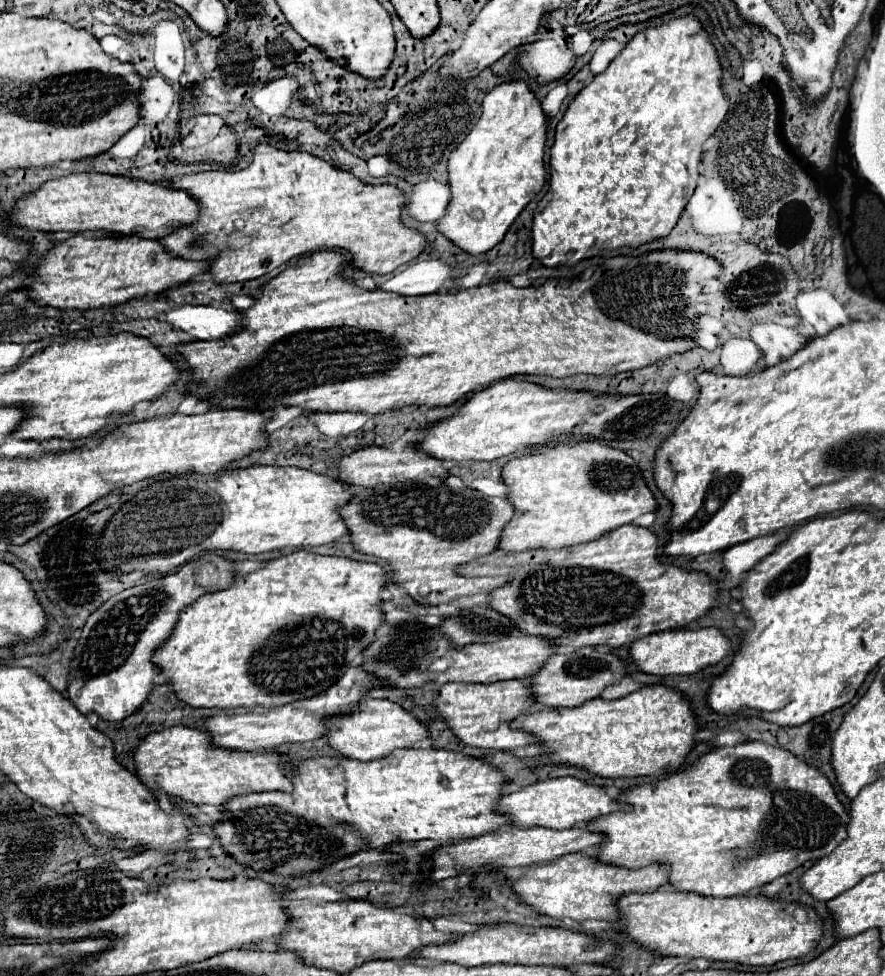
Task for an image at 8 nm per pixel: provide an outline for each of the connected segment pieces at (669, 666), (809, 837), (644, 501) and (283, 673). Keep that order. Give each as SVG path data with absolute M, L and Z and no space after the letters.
M699 628L699 630L671 630L657 632L651 636L637 638L629 646L629 656L635 668L643 674L673 676L673 674L695 674L709 664L719 662L731 652L731 642L717 628Z
M741 742L737 746L715 748L691 766L657 782L631 786L617 798L619 802L627 802L631 810L617 810L587 822L589 832L605 836L595 858L621 868L643 868L647 864L667 866L669 886L699 896L745 896L803 866L807 860L815 862L831 854L847 838L849 814L839 804L829 780L817 768L787 754L787 750L765 742Z
M567 440L555 442L533 454L525 454L509 460L501 470L501 480L509 488L507 500L515 514L503 528L497 550L503 552L525 552L537 548L565 548L581 542L589 542L611 532L617 526L633 522L637 516L655 510L655 498L643 482L639 466L623 450L593 442L593 440Z
M297 550L291 554L279 556L275 560L269 560L265 568L259 568L247 576L235 578L235 582L229 588L203 594L191 606L185 606L185 610L179 612L179 622L177 622L175 630L171 632L171 638L167 638L167 642L163 642L163 646L159 646L159 650L155 650L155 658L151 658L151 662L155 660L155 666L159 666L159 670L165 674L165 682L173 688L175 696L189 706L201 706L201 708L265 706L265 708L273 708L273 706L285 706L289 702L297 702L303 698L311 698L315 694L325 692L329 686L333 686L333 682L351 664L351 660L357 654L361 654L363 648L375 640L375 632L383 624L381 622L383 612L379 608L381 606L379 594L385 590L383 584L385 584L385 570L373 562L355 562L355 560L339 558L339 556L319 556L319 554L311 554L305 550Z

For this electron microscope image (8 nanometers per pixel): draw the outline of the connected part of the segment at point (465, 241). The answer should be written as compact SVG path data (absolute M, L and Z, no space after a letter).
M507 82L493 88L483 100L483 114L467 138L449 156L449 188L451 202L443 218L437 220L437 230L467 254L485 254L497 246L521 210L539 194L545 184L545 134L547 118L533 92L525 82Z

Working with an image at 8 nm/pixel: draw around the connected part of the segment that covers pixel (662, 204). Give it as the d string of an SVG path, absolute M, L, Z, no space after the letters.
M685 16L685 18L675 18L663 26L657 28L649 28L639 32L625 48L623 52L607 66L605 72L597 74L569 104L563 120L555 126L555 140L549 152L549 192L545 194L545 198L537 204L535 208L535 216L533 216L533 228L531 228L531 250L533 256L541 260L543 266L547 268L555 268L555 266L575 266L581 260L593 258L595 256L595 248L597 250L617 250L623 246L629 248L639 248L641 244L665 238L677 224L683 208L687 206L695 186L697 186L697 178L699 178L699 162L701 162L701 146L705 144L705 140L717 130L717 126L723 122L727 110L729 110L729 102L721 90L721 74L723 68L719 64L717 52L713 48L713 44L709 42L705 30L701 28L699 20L693 16Z

